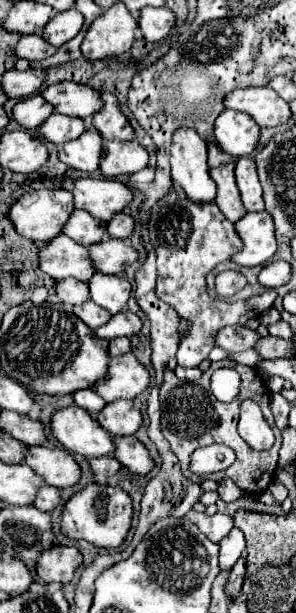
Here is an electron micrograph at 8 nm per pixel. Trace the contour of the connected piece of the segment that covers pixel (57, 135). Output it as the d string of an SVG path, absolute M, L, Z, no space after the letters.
M53 112L45 124L41 124L41 128L35 130L37 136L41 136L47 142L53 142L57 146L77 138L83 132L83 120L81 118L71 118L71 116L63 116L59 112Z

